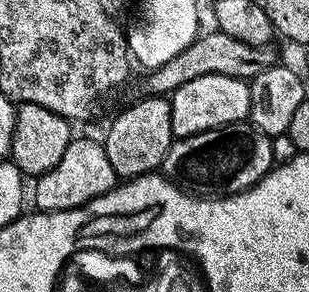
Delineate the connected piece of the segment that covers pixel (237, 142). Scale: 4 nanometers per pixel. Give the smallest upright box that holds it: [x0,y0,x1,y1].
[163,124,275,198]

